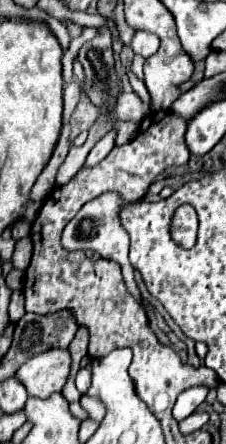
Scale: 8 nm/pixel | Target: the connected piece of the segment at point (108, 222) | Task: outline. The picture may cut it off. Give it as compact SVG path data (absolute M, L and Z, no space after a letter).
M103 193L99 195L97 199L85 203L79 213L65 225L63 229L63 235L61 235L61 245L67 249L67 251L77 251L77 249L89 249L89 251L97 251L101 253L101 257L105 259L111 259L111 261L117 261L123 269L123 277L125 277L125 285L127 285L127 291L139 301L143 303L141 299L141 293L139 293L139 287L135 283L135 275L133 275L133 267L129 263L129 235L123 231L121 223L119 223L119 207L121 207L121 199L119 195L115 193Z

